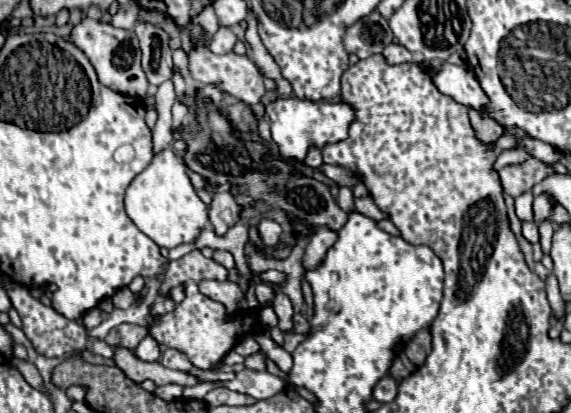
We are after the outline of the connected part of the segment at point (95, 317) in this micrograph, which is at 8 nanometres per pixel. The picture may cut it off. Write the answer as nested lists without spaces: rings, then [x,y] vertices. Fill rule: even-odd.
[[[95,307],[95,309],[89,309],[85,315],[83,315],[83,327],[85,329],[93,329],[101,323],[101,311]]]

